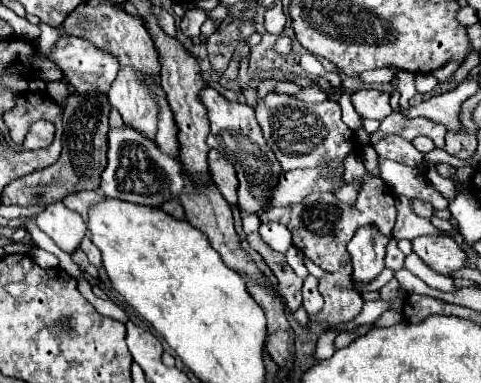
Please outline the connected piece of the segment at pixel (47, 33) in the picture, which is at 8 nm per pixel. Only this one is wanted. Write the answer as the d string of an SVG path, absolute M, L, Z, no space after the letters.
M40 23L38 27L41 29L41 34L38 38L38 50L40 50L40 52L42 52L42 54L44 54L44 56L46 56L46 58L52 62L50 58L50 52L52 50L53 44L55 44L60 37L59 31L58 29L53 29L54 27L45 23Z

